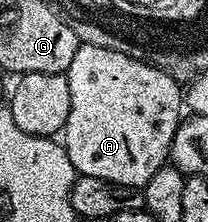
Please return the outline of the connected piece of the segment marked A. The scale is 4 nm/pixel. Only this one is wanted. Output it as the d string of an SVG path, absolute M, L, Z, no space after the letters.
M82 44L73 53L73 61L65 74L69 81L69 121L63 126L61 142L76 172L126 187L146 187L153 173L168 162L171 154L171 142L185 111L181 83L147 59L89 44Z

